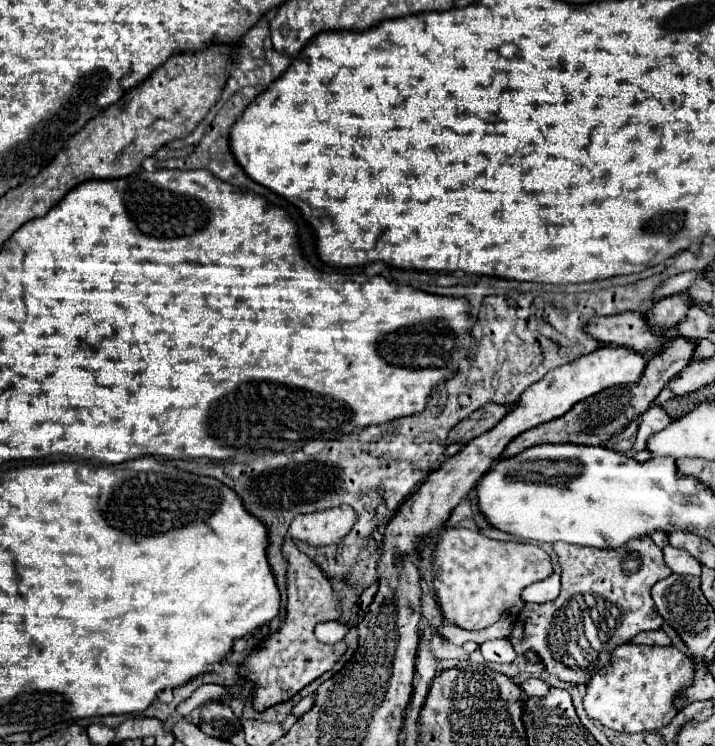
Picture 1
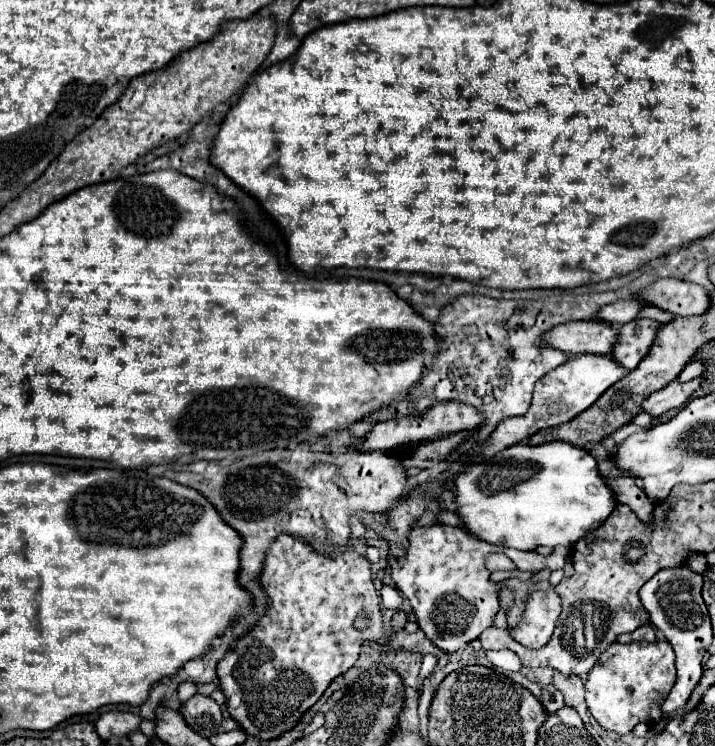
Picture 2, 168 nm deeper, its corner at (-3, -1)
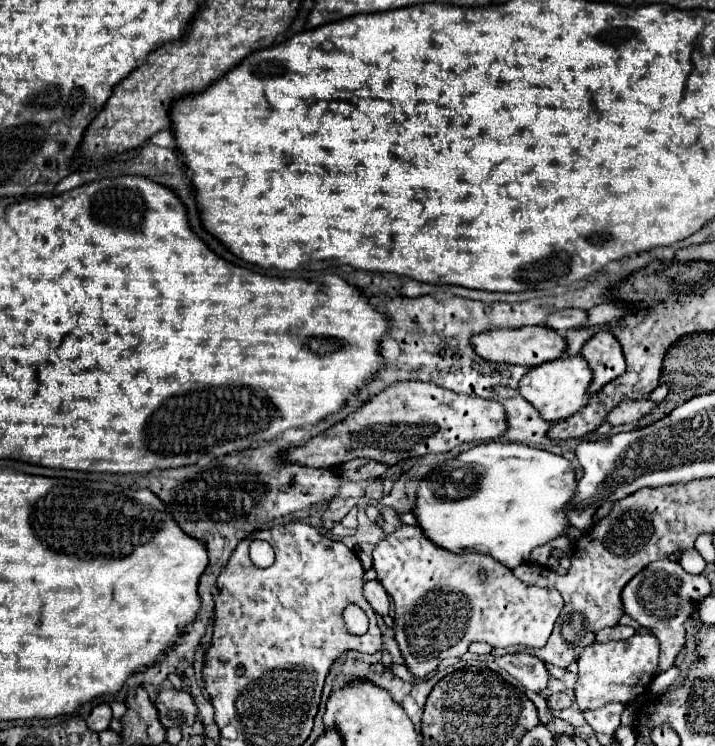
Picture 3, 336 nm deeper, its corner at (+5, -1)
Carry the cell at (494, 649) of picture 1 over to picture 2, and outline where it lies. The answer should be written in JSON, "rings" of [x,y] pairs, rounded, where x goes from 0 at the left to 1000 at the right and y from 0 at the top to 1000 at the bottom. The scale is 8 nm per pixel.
{"rings":[[[684,871],[684,874],[678,874],[678,877],[681,877],[684,887],[687,887],[690,893],[695,893],[695,895],[703,895],[703,898],[712,898],[712,901],[726,901],[726,898],[731,895],[729,885],[726,885],[717,874],[712,874],[712,871],[698,871],[698,874]]]}

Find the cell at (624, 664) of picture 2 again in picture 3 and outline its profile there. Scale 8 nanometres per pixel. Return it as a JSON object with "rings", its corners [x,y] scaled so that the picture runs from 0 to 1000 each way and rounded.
{"rings":[[[888,850],[880,858],[846,861],[818,866],[810,885],[810,912],[804,917],[807,946],[818,952],[835,952],[849,946],[852,941],[880,944],[894,933],[908,928],[913,909],[922,895],[922,858],[910,850]]]}

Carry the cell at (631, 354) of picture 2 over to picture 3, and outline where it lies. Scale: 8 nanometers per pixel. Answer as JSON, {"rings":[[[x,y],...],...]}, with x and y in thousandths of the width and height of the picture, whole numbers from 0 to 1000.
{"rings":[[[841,442],[827,456],[821,456],[813,475],[832,501],[824,520],[827,528],[838,525],[849,512],[874,499],[874,477],[869,461],[852,442]]]}

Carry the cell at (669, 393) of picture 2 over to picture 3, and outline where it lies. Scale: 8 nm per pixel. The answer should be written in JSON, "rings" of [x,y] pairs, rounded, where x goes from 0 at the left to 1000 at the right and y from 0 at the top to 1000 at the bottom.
{"rings":[[[902,534],[902,536],[874,536],[869,539],[852,558],[849,558],[849,566],[857,568],[857,571],[866,571],[866,568],[880,568],[880,566],[891,566],[894,560],[899,560],[902,555],[910,552],[910,547],[919,547],[922,542]]]}

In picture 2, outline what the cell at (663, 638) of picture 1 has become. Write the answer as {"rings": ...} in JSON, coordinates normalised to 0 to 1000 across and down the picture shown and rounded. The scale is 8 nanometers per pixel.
{"rings":[[[899,836],[888,847],[869,850],[863,855],[863,861],[869,861],[869,863],[880,863],[880,861],[913,861],[913,858],[916,858],[916,847],[913,847],[913,842],[908,836]]]}

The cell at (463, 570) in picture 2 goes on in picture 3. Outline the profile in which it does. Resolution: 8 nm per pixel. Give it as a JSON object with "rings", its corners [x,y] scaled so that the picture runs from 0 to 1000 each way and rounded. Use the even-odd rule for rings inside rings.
{"rings":[[[561,705],[558,710],[536,721],[522,737],[522,759],[530,780],[550,802],[552,855],[558,861],[572,901],[578,901],[580,906],[606,901],[622,882],[648,879],[656,863],[664,858],[681,861],[690,869],[757,869],[771,853],[773,836],[787,815],[787,802],[779,791],[751,788],[723,777],[723,772],[712,761],[706,761],[687,745],[622,740],[622,735],[611,735],[611,729],[606,729],[583,705]],[[673,761],[681,764],[681,780],[673,780],[670,775]]]}

